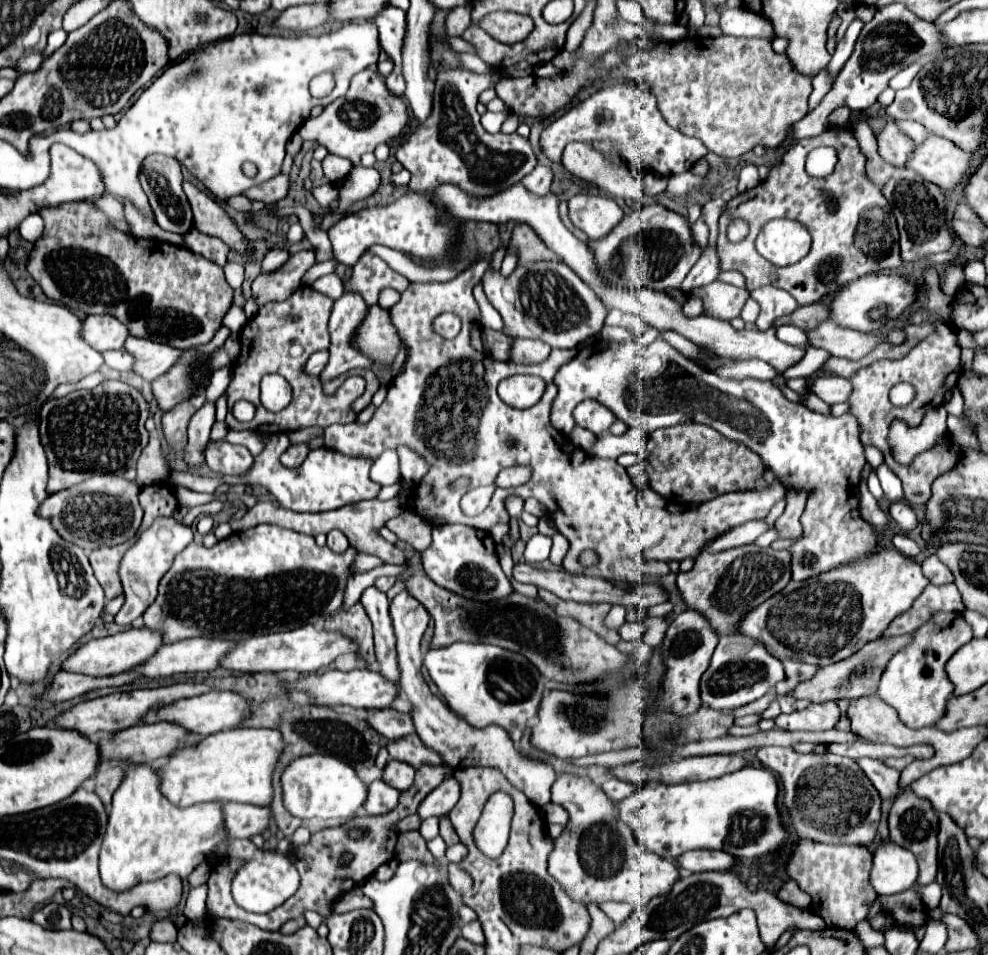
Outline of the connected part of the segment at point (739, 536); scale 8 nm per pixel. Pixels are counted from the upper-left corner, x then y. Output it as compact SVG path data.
M752 521L752 523L746 523L742 527L736 527L734 531L722 535L720 539L716 539L712 545L708 545L706 551L724 551L724 549L730 549L730 547L738 547L738 545L746 545L746 543L752 543L758 535L762 535L764 531L768 531L766 523L764 521Z

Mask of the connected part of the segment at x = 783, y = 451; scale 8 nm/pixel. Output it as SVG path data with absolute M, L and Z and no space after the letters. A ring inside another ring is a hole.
M662 339L648 345L644 355L638 361L634 359L636 355L628 355L628 351L618 343L596 343L592 347L580 349L580 353L570 363L560 367L560 371L554 377L558 385L558 395L552 401L552 417L550 417L552 427L568 435L570 413L574 411L574 407L584 399L594 399L594 401L600 401L604 407L608 407L628 427L638 425L646 433L652 433L654 429L660 429L660 427L694 421L694 423L714 427L724 437L746 445L756 455L760 455L764 469L772 471L776 479L786 485L786 489L798 489L808 493L808 503L800 517L802 529L804 529L802 537L788 549L792 555L794 581L804 581L808 577L836 569L844 563L870 555L878 549L878 533L868 521L862 519L858 511L858 503L860 503L858 481L860 481L862 467L866 465L866 457L864 457L864 447L860 445L860 427L856 417L852 417L850 413L844 413L842 417L828 417L822 413L814 413L800 403L788 401L780 393L780 389L774 387L770 381L720 379L696 367L688 359L684 359L674 347L670 347Z

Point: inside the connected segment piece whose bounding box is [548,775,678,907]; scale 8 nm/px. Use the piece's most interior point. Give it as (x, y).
(597, 859)

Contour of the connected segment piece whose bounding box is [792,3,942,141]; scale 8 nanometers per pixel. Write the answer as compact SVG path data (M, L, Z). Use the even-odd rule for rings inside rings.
M900 3L880 7L876 11L874 19L864 25L864 29L856 41L854 53L850 55L848 63L842 67L840 75L834 79L828 95L822 99L822 103L812 113L808 113L804 119L800 119L794 125L792 137L798 141L802 137L820 135L824 131L824 127L828 125L830 111L836 109L836 105L848 105L852 111L868 109L870 105L876 103L878 95L888 87L888 81L898 71L902 71L904 67L908 67L910 63L918 61L918 59L922 59L924 55L936 55L940 51L942 51L940 33L934 27L934 23L926 23L926 21L918 19L912 11L908 11Z

